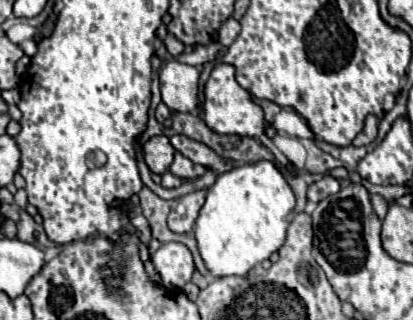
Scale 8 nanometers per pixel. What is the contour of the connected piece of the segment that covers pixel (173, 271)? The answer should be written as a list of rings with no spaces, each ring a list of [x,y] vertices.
[[[162,243],[152,255],[152,263],[162,277],[166,289],[182,289],[194,273],[192,253],[182,243]]]

